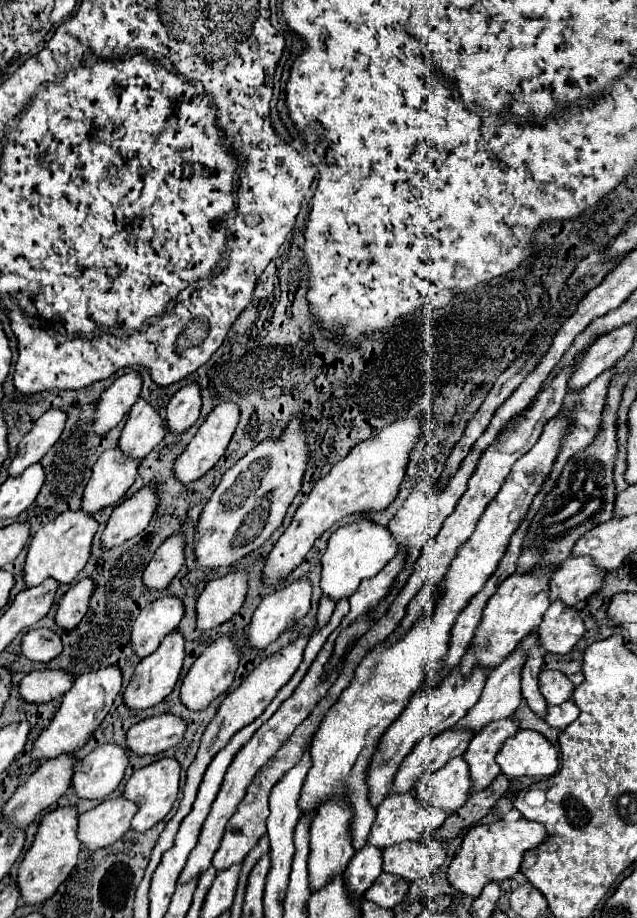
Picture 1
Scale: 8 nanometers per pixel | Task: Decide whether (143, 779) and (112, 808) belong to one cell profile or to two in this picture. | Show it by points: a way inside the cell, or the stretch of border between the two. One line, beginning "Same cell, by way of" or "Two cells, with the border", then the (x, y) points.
Two cells, with the border (122, 796), (126, 800), (135, 803), (135, 805), (137, 805), (138, 807), (138, 811), (137, 813), (135, 813), (135, 816), (131, 821), (131, 831)

